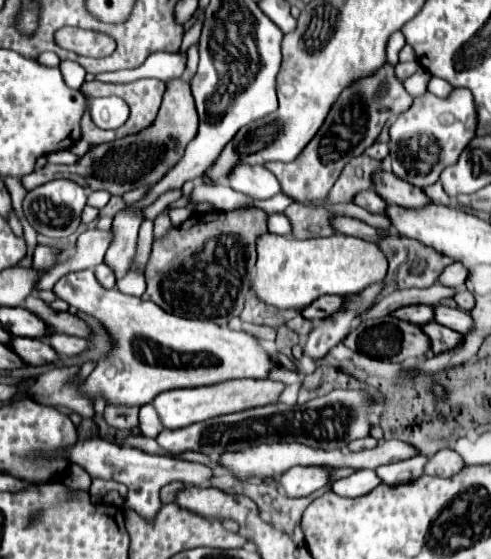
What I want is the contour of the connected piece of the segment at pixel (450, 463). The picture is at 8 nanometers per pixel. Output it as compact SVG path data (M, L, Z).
M441 449L435 453L435 457L429 459L425 467L425 475L437 475L437 477L453 477L465 467L465 461L461 455L453 449Z

